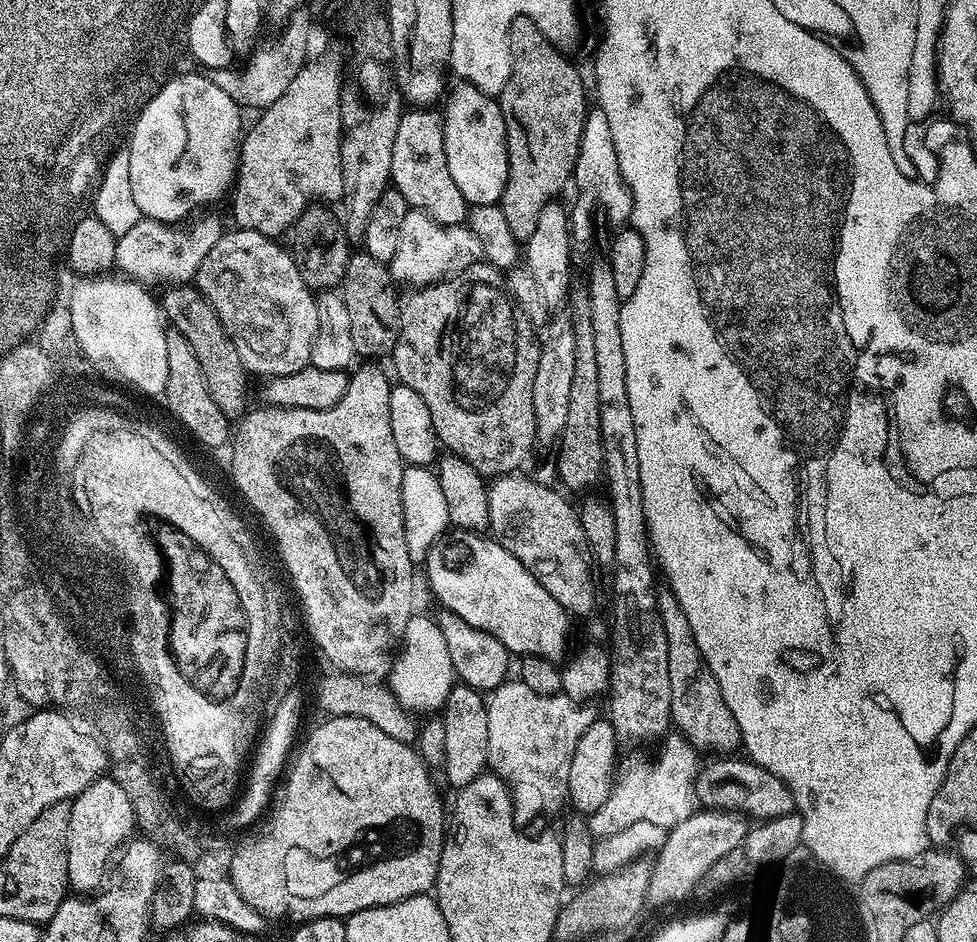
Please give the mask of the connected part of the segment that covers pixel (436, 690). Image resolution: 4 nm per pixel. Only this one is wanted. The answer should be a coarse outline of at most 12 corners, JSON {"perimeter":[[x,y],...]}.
{"perimeter":[[439,623],[406,624],[389,688],[407,710],[436,712],[455,683]]}

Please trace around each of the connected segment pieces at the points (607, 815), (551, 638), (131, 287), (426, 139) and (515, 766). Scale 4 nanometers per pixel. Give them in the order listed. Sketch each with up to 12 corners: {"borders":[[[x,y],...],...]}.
{"borders":[[[667,733],[619,759],[599,837],[697,811],[699,751]],[[449,531],[422,571],[445,613],[565,659],[570,613],[497,540]],[[84,278],[67,297],[89,353],[166,386],[166,320],[145,285]],[[405,111],[391,183],[409,208],[464,224],[470,205],[446,166],[444,117]],[[509,678],[487,697],[488,764],[517,821],[566,804],[594,703]]]}

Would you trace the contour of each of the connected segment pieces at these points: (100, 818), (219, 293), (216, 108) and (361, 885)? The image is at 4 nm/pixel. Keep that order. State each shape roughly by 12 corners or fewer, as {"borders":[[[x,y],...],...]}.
{"borders":[[[94,781],[71,801],[68,882],[92,894],[137,827],[126,790]],[[233,227],[197,270],[249,373],[312,363],[295,255]],[[171,77],[130,130],[131,199],[181,223],[235,179],[241,107]],[[309,734],[232,885],[269,920],[433,891],[446,804],[411,744]]]}

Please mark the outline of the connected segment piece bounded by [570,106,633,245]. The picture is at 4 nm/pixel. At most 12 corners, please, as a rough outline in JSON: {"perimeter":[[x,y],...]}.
{"perimeter":[[589,107],[574,173],[573,241],[592,236],[601,208],[616,226],[632,215],[610,118]]}

